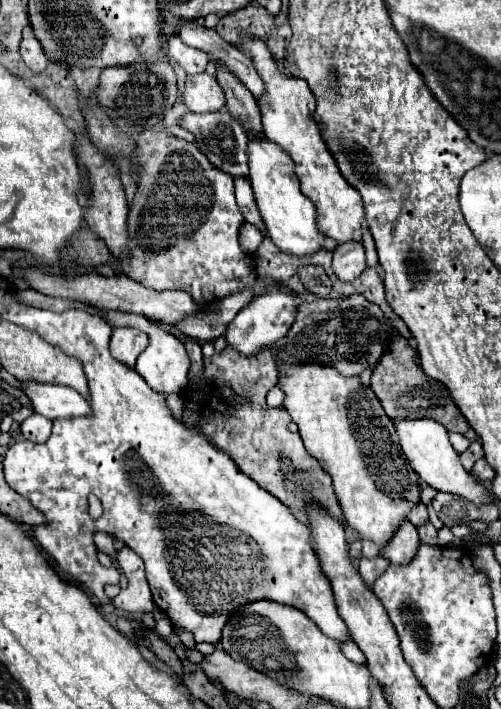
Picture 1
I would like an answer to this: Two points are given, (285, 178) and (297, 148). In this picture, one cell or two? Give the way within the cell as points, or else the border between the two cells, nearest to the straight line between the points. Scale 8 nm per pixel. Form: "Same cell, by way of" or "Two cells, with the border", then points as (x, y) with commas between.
Two cells, with the border (263, 133), (268, 140), (275, 142), (288, 152), (291, 159), (295, 162), (295, 173), (298, 175), (301, 191), (312, 200), (316, 207), (316, 224)

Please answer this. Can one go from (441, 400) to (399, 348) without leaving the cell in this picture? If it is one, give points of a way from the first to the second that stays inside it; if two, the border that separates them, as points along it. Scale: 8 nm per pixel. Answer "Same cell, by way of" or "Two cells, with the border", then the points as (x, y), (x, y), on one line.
Same cell, by way of (416, 375)

